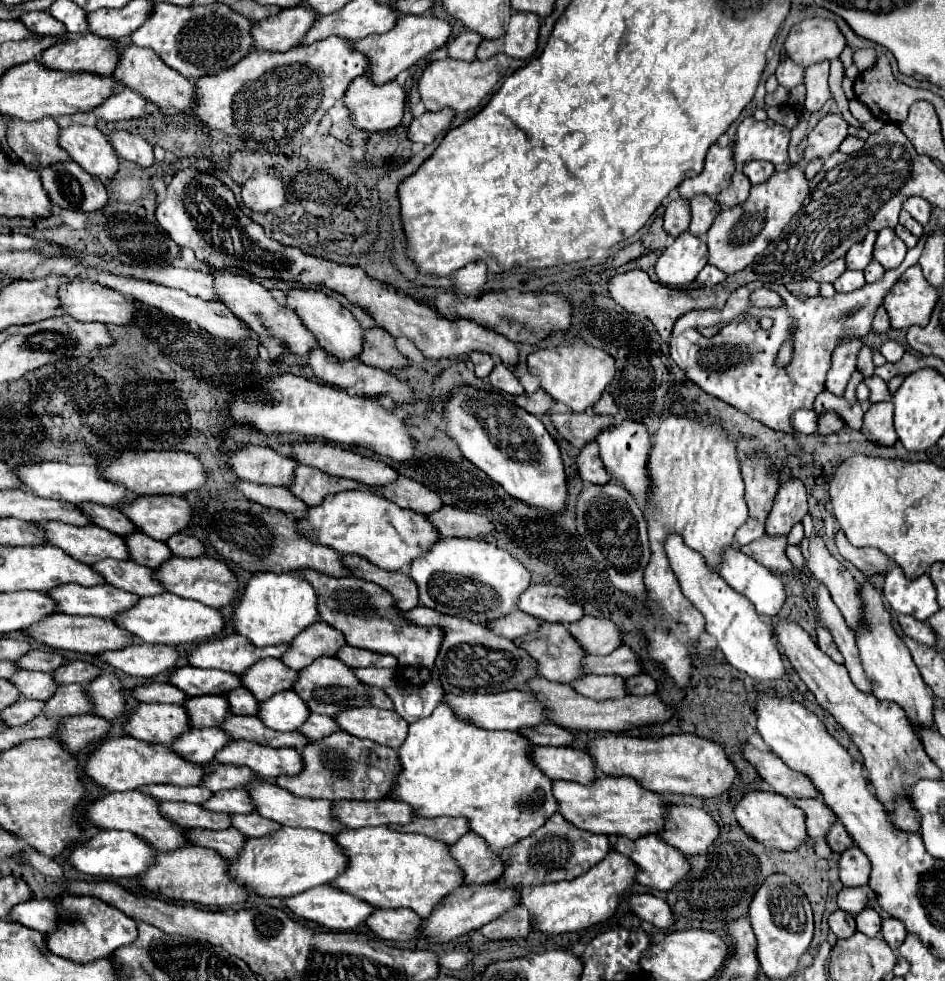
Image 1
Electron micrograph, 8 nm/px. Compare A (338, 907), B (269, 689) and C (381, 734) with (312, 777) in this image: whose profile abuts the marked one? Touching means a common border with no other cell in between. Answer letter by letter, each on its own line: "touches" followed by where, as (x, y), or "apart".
A: apart
B: apart
C: touches (368, 740)

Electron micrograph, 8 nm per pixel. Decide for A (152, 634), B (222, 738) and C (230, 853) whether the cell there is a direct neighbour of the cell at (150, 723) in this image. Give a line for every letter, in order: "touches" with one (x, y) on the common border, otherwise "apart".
A: apart
B: touches (179, 736)
C: apart

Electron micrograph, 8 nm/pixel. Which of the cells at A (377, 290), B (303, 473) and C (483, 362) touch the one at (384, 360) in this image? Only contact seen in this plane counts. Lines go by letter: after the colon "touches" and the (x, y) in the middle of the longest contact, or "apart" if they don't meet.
A: touches (386, 331)
B: apart
C: apart

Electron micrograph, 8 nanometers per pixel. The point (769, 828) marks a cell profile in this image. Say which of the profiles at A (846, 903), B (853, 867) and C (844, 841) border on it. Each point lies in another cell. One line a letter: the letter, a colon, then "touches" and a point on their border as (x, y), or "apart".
A: apart
B: apart
C: apart

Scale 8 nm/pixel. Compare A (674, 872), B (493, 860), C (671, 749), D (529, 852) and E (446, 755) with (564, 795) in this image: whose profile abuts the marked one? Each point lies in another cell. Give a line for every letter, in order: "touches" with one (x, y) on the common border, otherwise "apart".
A: touches (635, 838)
B: apart
C: touches (635, 781)
D: touches (581, 828)
E: touches (554, 796)

